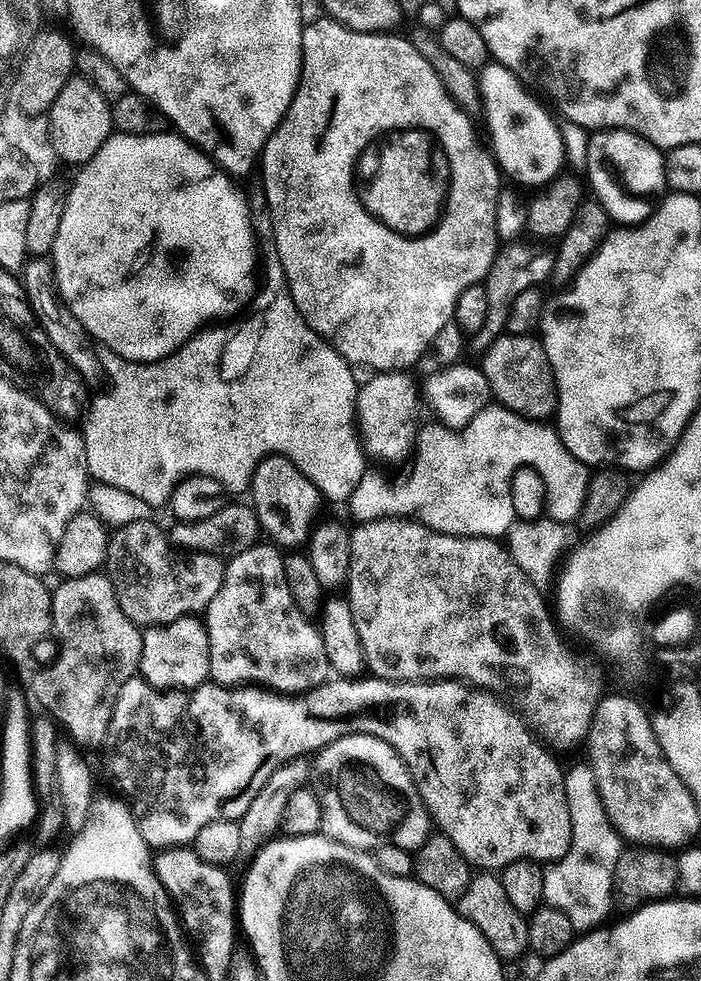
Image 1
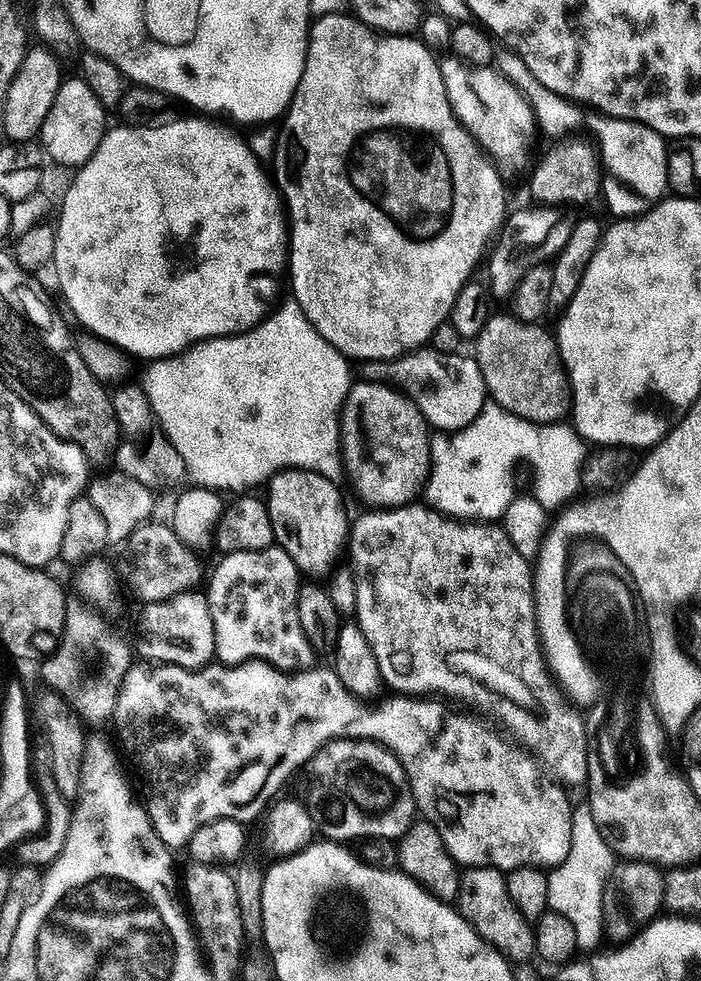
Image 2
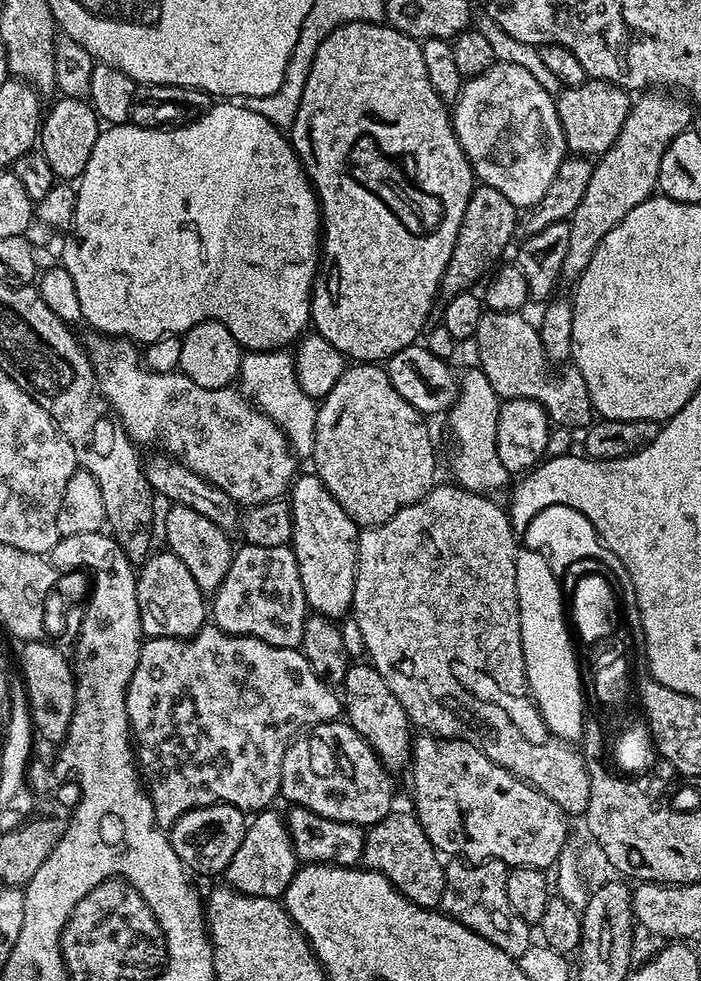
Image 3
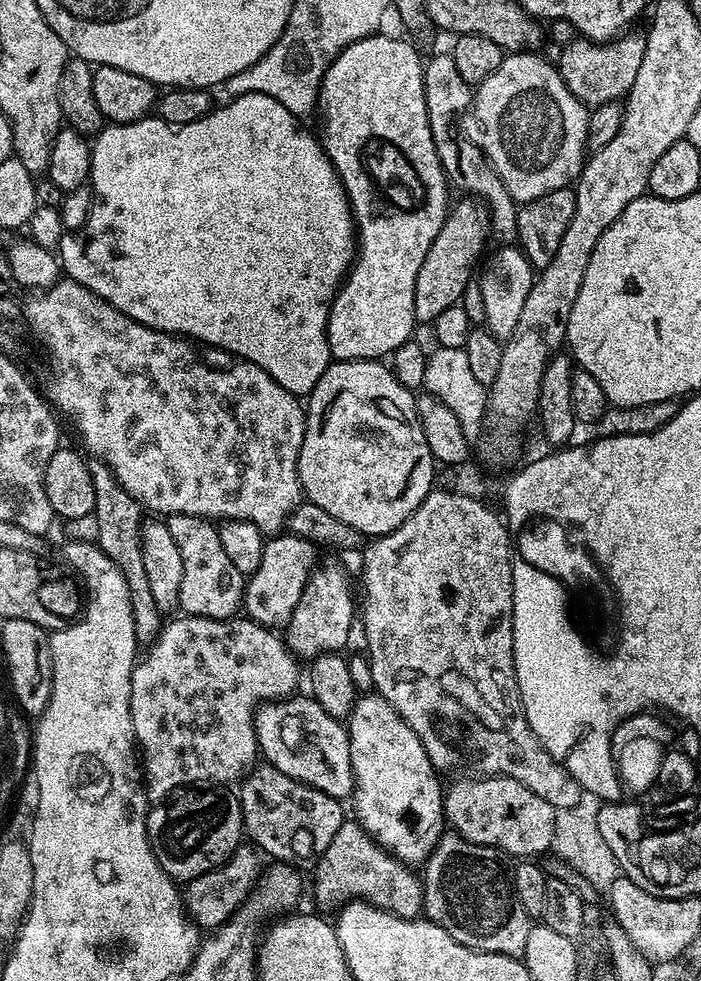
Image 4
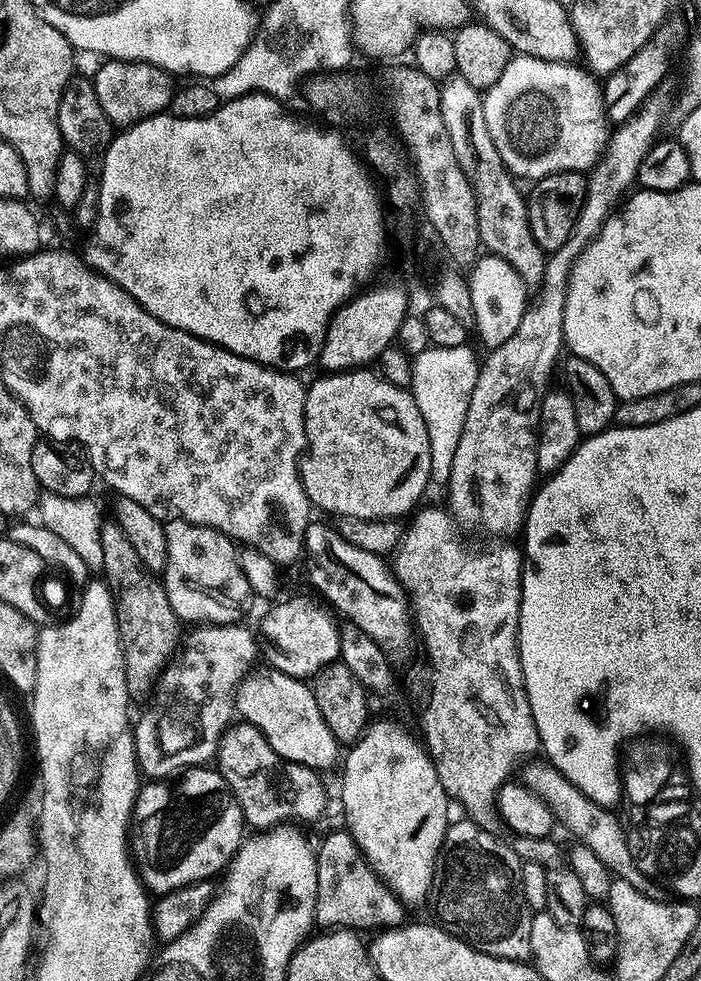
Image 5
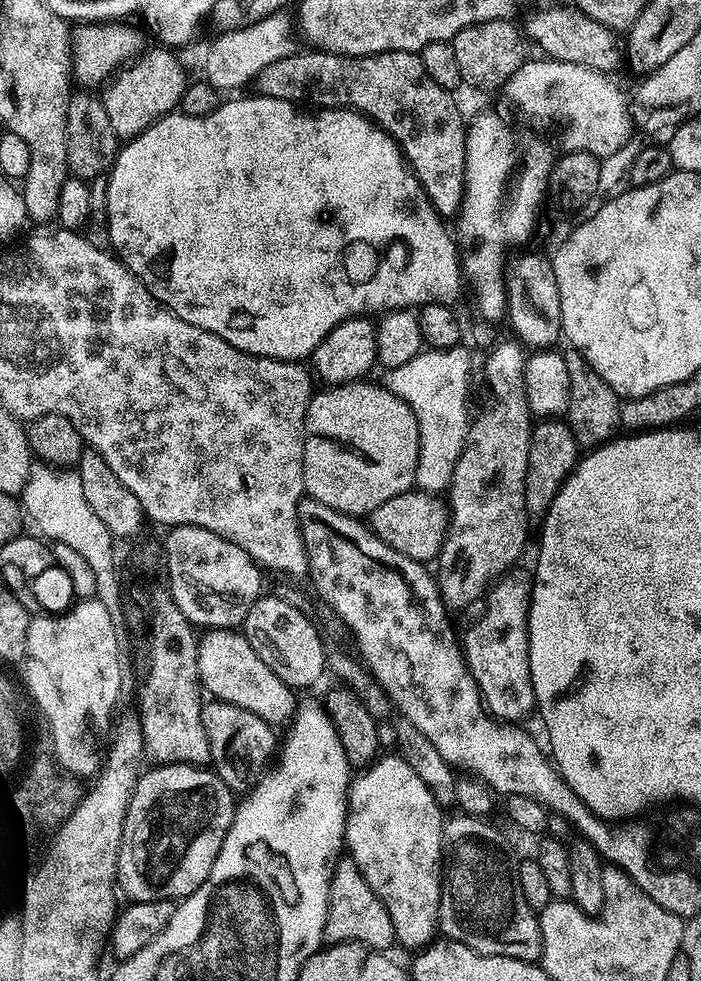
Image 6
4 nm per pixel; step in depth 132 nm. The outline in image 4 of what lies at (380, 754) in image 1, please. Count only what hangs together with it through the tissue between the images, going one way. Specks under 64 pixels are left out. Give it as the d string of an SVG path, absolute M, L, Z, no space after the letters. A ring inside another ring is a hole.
M300 695L265 703L257 711L256 739L260 743L260 752L267 763L290 778L343 801L344 796L351 797L354 792L348 729L341 721L326 714L314 698Z

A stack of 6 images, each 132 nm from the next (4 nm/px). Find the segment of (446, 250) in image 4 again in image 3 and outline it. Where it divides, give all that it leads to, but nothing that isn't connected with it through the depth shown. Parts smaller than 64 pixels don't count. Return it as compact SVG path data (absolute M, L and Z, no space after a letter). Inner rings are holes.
M477 185L472 192L470 202L467 203L463 214L462 226L459 228L458 238L455 240L454 252L443 274L441 295L443 297L456 296L469 291L491 267L499 263L498 258L503 254L511 242L514 232L519 227L520 214L508 198L503 197L493 187Z

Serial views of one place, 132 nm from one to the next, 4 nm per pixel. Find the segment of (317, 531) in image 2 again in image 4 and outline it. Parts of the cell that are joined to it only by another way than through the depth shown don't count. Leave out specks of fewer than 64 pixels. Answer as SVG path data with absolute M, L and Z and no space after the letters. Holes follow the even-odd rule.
M336 564L325 568L317 567L309 575L304 589L300 592L298 606L286 625L286 643L297 657L315 658L326 652L339 653L340 648L348 644L352 636L352 615L357 615L358 608L352 605L352 588L348 585L348 576Z

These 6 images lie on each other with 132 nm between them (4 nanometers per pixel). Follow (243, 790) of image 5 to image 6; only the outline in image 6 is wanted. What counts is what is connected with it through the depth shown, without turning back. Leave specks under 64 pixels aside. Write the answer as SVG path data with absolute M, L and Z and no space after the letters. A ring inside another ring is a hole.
M217 699L207 701L202 706L202 724L206 729L207 740L210 742L211 763L216 774L226 782L228 788L239 792L251 781L249 770L261 771L264 762L275 753L277 739L275 732L268 721L252 711L242 710L234 703L226 703Z

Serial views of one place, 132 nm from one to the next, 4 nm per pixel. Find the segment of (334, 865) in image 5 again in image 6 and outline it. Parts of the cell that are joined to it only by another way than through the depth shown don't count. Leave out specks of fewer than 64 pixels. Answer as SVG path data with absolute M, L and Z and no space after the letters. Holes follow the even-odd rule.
M341 858L332 875L323 943L328 946L362 944L374 952L383 953L387 953L388 947L396 944L394 922L390 922L390 914L386 914L386 906L382 906L378 894L370 890L366 878L362 878L358 866L351 858Z

